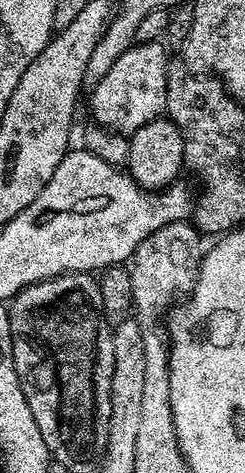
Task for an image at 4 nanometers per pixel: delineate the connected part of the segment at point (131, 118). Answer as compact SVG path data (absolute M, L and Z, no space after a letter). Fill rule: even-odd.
M161 40L133 44L108 70L108 75L96 83L89 94L90 113L97 124L113 133L135 133L144 123L152 123L166 111L167 46ZM166 48L166 49L165 49Z

